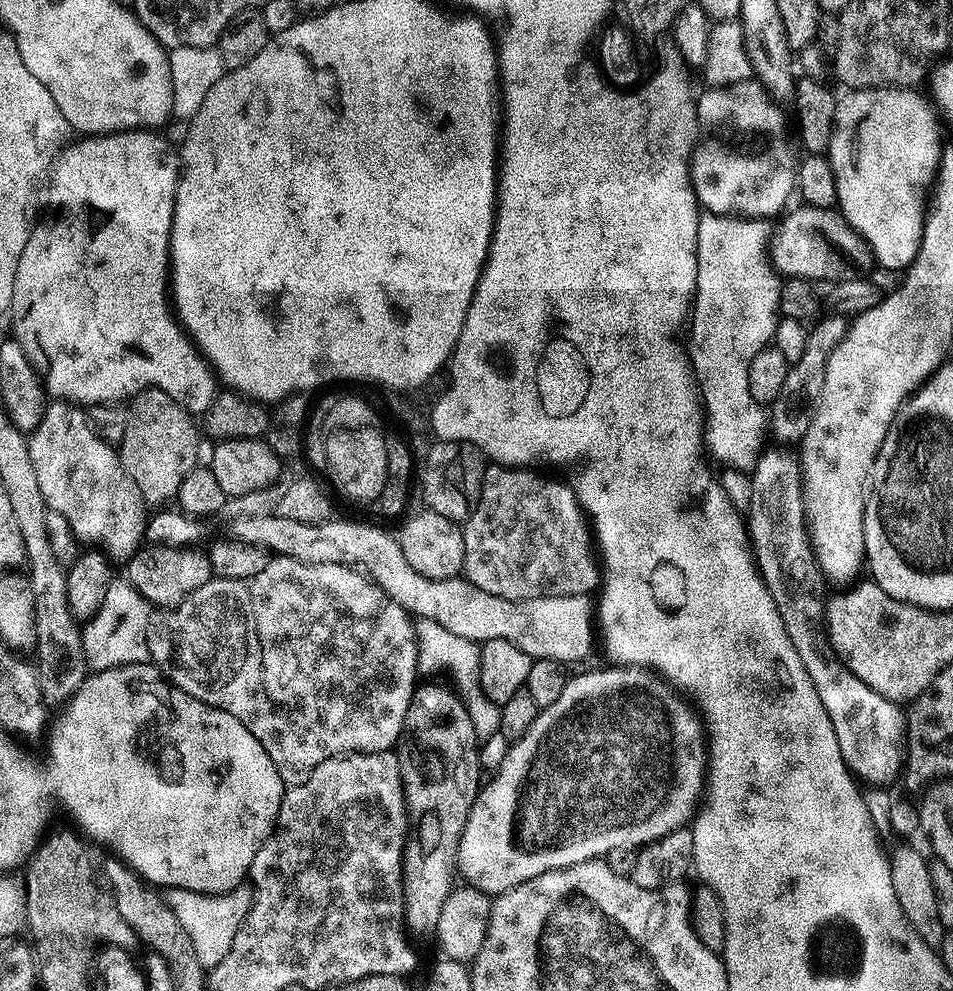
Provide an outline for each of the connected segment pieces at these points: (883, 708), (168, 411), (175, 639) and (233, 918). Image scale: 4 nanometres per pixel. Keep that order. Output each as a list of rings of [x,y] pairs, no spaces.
[[[770,446],[765,447],[763,451],[760,453],[760,457],[758,458],[754,467],[752,467],[752,471],[750,473],[750,479],[752,479],[752,509],[749,510],[748,516],[746,512],[746,524],[749,529],[755,534],[755,532],[762,538],[768,538],[766,542],[766,548],[768,550],[768,556],[772,560],[776,560],[776,564],[780,567],[780,592],[779,592],[779,606],[781,612],[784,614],[784,622],[788,625],[788,633],[790,634],[790,638],[794,642],[794,646],[796,647],[796,655],[802,658],[802,662],[806,666],[806,670],[810,674],[810,678],[814,682],[816,689],[818,690],[818,694],[822,698],[822,706],[826,706],[826,710],[831,714],[832,721],[834,722],[834,730],[838,734],[838,755],[844,759],[844,761],[848,764],[849,768],[852,769],[853,773],[861,781],[869,780],[872,784],[888,784],[892,779],[895,778],[896,775],[901,775],[902,769],[906,764],[906,744],[904,748],[904,735],[908,732],[908,720],[904,717],[904,712],[899,703],[895,700],[891,700],[890,698],[883,696],[882,694],[878,694],[878,690],[874,690],[870,687],[866,682],[862,682],[862,678],[858,678],[858,674],[854,674],[849,670],[847,664],[844,663],[843,660],[840,659],[839,656],[836,655],[832,642],[829,639],[827,631],[822,627],[821,621],[824,618],[824,605],[825,601],[823,599],[819,600],[816,597],[816,592],[820,592],[824,588],[824,584],[826,585],[825,577],[822,575],[820,570],[820,564],[816,560],[816,552],[812,549],[812,542],[808,535],[808,526],[804,518],[804,497],[802,495],[802,485],[800,483],[800,458],[799,455],[795,451],[792,452],[791,447],[788,446],[780,446],[784,448],[770,448]]]
[[[149,386],[131,397],[129,408],[126,408],[124,436],[118,445],[120,465],[130,478],[134,478],[149,505],[171,501],[182,478],[197,463],[196,428],[191,418],[175,403],[179,404],[169,393]]]
[[[273,555],[253,576],[213,578],[194,590],[180,604],[169,607],[148,625],[148,655],[157,668],[166,670],[175,687],[215,708],[226,710],[262,742],[285,785],[299,784],[323,760],[350,752],[387,752],[399,741],[400,731],[417,687],[416,626],[400,603],[376,585],[361,569],[350,564],[299,560],[294,556]]]
[[[169,888],[166,892],[167,904],[186,930],[186,935],[194,946],[194,954],[204,970],[211,970],[230,950],[238,934],[240,924],[246,918],[252,899],[252,888],[232,888],[221,896],[211,896],[211,891],[195,888]]]

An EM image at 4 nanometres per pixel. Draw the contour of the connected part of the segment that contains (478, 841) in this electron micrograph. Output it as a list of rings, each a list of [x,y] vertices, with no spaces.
[[[607,666],[600,668],[597,672],[584,672],[581,676],[573,675],[568,681],[568,685],[550,702],[550,706],[539,709],[534,718],[534,722],[518,739],[511,741],[508,753],[504,756],[504,761],[500,764],[500,769],[492,776],[492,781],[485,783],[476,793],[474,803],[468,809],[468,817],[464,823],[464,829],[460,834],[460,841],[456,846],[455,867],[460,868],[460,872],[465,876],[465,881],[471,882],[476,888],[485,894],[499,894],[518,886],[530,877],[538,873],[548,871],[551,868],[563,867],[569,861],[587,860],[589,858],[600,858],[615,846],[616,840],[612,837],[612,832],[619,828],[624,828],[627,824],[636,824],[639,820],[648,820],[651,816],[664,816],[672,808],[673,827],[683,827],[693,819],[698,808],[696,795],[702,792],[702,764],[692,757],[692,743],[696,736],[692,732],[687,732],[687,728],[692,728],[696,724],[695,715],[688,716],[684,709],[684,704],[678,697],[672,696],[668,700],[668,716],[664,713],[664,708],[656,704],[654,697],[648,693],[649,673],[640,666]]]

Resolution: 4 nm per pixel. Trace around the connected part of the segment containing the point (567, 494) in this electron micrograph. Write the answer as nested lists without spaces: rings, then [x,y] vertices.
[[[496,462],[496,463],[493,463],[491,466],[485,467],[484,485],[482,485],[480,488],[480,496],[471,505],[470,511],[469,511],[466,519],[463,521],[463,524],[462,524],[462,531],[464,534],[464,566],[463,566],[463,571],[467,574],[467,577],[469,578],[469,580],[472,583],[476,584],[477,586],[486,590],[487,592],[494,594],[495,596],[506,596],[509,598],[531,598],[533,596],[542,596],[545,594],[564,594],[564,593],[567,593],[569,591],[569,589],[571,589],[568,587],[570,587],[571,584],[574,583],[575,580],[579,578],[579,576],[580,576],[581,582],[584,584],[590,583],[591,580],[595,578],[595,576],[596,576],[596,579],[598,576],[598,560],[597,560],[597,557],[594,555],[594,536],[593,536],[593,533],[591,531],[585,530],[585,532],[582,533],[580,536],[580,531],[582,531],[583,528],[586,528],[585,521],[583,519],[580,519],[581,521],[580,520],[572,521],[571,514],[567,512],[567,508],[575,509],[577,507],[576,495],[573,494],[571,487],[569,487],[569,485],[567,483],[565,483],[565,481],[564,481],[564,484],[560,480],[544,481],[543,478],[540,477],[538,473],[532,472],[532,471],[536,471],[536,470],[529,470],[527,467],[524,467],[524,466],[509,466],[509,465],[503,464],[501,462]]]

